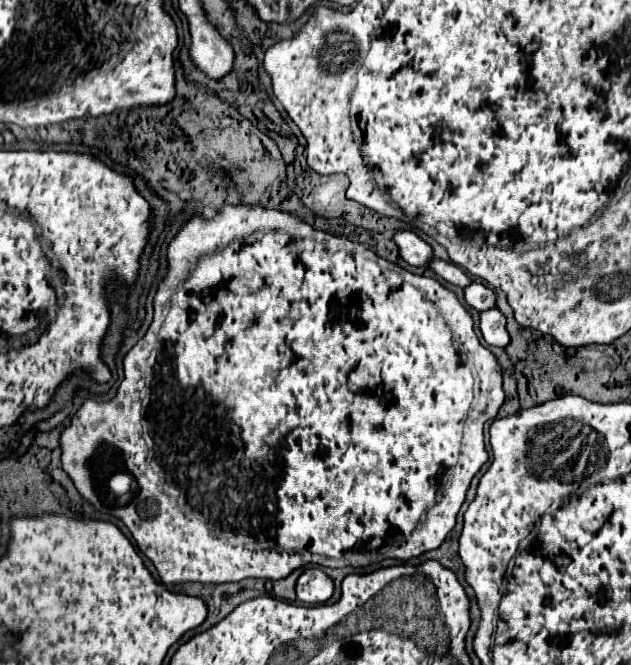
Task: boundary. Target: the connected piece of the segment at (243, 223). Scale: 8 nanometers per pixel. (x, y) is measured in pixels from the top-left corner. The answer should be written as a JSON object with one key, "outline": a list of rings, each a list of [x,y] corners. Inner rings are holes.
{"outline":[[[226,205],[214,217],[192,215],[170,241],[166,257],[168,271],[154,295],[154,321],[146,335],[124,355],[124,381],[120,383],[116,397],[104,403],[82,403],[70,425],[60,433],[62,469],[72,479],[78,493],[96,509],[114,509],[114,517],[128,527],[140,551],[154,563],[166,585],[222,585],[248,577],[278,581],[308,563],[362,569],[384,559],[408,561],[440,547],[446,535],[454,529],[456,515],[466,499],[472,477],[488,461],[484,423],[496,417],[506,397],[500,363],[478,341],[474,319],[458,301],[454,291],[432,277],[414,275],[400,265],[378,257],[362,243],[318,231],[292,213],[266,209],[262,205]],[[178,267],[188,269],[186,279],[182,279]],[[150,331],[156,331],[154,343],[148,341]],[[274,353],[278,353],[278,361],[272,365]],[[280,353],[296,353],[296,357],[290,361],[284,357],[280,361]],[[144,419],[152,429],[150,445],[142,439]],[[114,447],[122,451],[124,467],[140,485],[140,493],[138,497],[132,497],[130,505],[124,503],[124,497],[116,497],[106,489],[108,479],[116,469],[120,471],[120,463],[114,463]]]}

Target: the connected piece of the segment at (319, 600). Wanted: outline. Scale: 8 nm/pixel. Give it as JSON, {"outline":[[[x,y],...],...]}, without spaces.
{"outline":[[[316,567],[304,569],[296,585],[298,601],[306,605],[322,605],[332,597],[332,593],[334,593],[334,581],[324,571]]]}

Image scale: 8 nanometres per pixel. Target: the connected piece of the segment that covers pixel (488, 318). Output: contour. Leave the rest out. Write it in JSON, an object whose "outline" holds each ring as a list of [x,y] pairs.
{"outline":[[[498,309],[482,311],[480,313],[480,331],[484,335],[484,341],[492,347],[508,347],[510,335],[506,329],[506,317]]]}

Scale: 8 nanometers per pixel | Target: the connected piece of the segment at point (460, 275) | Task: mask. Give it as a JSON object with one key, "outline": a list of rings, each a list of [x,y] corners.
{"outline":[[[434,259],[434,261],[430,263],[430,269],[432,269],[434,273],[438,273],[444,281],[448,281],[448,283],[452,283],[452,285],[458,285],[458,287],[462,287],[462,289],[472,283],[472,279],[470,279],[460,267],[456,267],[454,263],[446,263],[446,261]]]}

